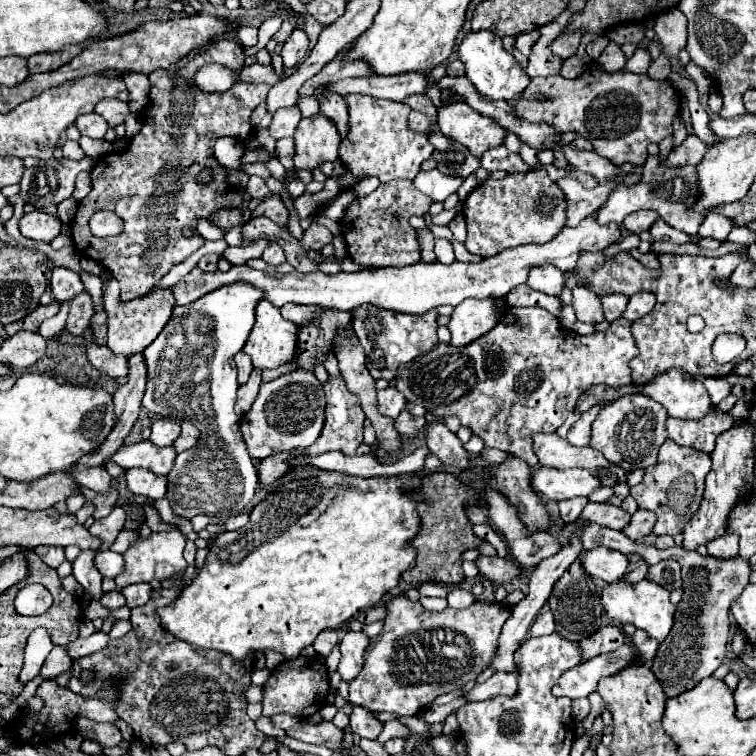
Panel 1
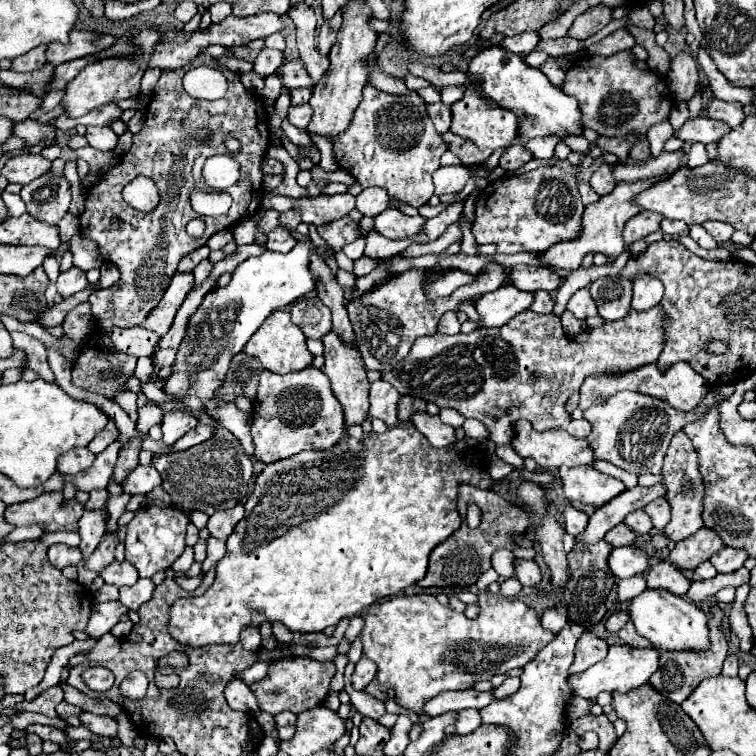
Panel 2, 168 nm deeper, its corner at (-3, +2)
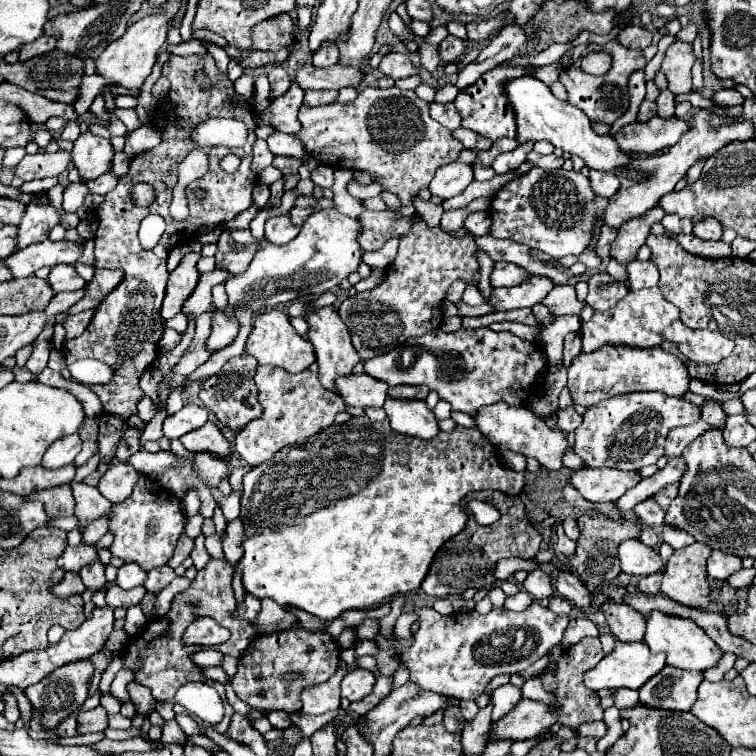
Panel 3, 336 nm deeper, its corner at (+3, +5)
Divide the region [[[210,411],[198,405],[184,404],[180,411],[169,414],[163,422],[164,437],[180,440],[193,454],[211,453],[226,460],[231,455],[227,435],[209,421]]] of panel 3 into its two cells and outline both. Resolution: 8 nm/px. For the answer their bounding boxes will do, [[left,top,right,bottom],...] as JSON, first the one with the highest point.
[[163,404,210,440],[180,420,232,460]]

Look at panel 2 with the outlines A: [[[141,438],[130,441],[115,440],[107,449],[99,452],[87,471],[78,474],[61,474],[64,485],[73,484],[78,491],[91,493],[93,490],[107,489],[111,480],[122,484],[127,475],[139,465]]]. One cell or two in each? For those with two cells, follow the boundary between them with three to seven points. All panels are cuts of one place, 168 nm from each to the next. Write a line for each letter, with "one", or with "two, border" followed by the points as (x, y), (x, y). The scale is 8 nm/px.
A: two, border (125, 442), (119, 450), (118, 458), (113, 466), (112, 479)

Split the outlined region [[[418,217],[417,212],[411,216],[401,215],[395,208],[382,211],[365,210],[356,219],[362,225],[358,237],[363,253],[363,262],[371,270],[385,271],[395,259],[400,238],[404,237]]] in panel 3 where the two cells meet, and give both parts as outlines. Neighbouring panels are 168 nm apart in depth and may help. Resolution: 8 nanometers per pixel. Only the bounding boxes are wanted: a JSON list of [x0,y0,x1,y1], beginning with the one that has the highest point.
[[356,208,417,251],[363,238,400,271]]

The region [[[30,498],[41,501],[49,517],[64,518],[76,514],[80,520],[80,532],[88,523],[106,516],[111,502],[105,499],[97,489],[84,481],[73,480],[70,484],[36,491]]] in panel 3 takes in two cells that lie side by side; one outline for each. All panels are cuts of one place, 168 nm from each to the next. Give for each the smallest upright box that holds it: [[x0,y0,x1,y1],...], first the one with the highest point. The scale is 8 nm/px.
[[71,480,111,532],[30,484,75,518]]

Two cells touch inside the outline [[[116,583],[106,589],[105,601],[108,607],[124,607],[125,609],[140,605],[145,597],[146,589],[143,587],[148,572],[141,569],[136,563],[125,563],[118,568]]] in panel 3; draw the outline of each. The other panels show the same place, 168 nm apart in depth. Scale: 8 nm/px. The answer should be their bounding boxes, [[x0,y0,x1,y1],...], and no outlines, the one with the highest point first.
[[116,563,148,590],[105,585,146,609]]

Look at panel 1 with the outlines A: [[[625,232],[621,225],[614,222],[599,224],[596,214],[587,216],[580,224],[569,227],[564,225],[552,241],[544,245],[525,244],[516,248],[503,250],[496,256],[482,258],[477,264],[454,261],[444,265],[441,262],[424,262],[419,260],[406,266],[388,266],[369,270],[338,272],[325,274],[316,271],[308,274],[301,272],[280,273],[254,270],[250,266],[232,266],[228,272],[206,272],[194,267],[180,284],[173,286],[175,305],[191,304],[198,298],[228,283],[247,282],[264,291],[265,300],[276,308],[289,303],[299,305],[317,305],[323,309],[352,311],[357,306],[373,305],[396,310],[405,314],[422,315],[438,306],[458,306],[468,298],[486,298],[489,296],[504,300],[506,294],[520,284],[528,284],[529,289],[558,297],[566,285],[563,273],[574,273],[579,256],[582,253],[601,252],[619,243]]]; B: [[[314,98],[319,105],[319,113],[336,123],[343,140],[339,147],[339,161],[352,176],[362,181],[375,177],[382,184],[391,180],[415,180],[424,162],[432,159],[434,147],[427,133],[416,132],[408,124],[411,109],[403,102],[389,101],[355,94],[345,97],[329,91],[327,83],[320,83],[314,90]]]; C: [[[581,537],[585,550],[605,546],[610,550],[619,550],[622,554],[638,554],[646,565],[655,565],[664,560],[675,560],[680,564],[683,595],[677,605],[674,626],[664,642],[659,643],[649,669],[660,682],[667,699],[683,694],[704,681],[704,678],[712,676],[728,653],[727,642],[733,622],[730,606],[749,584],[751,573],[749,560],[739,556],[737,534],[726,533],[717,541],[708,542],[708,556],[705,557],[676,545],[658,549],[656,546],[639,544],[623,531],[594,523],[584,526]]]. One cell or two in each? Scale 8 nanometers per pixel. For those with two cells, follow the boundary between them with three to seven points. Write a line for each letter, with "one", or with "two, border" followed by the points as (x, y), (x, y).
A: two, border (562, 273), (552, 264), (540, 265), (527, 275), (526, 282)
B: two, border (345, 97), (344, 99), (348, 106), (345, 137)
C: two, border (708, 555), (721, 560), (728, 560), (731, 557), (738, 556)

